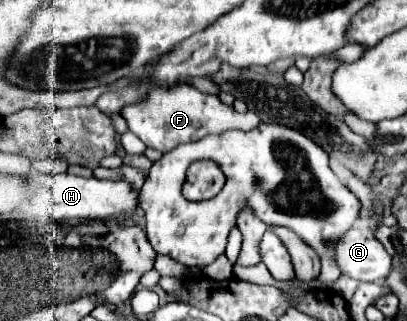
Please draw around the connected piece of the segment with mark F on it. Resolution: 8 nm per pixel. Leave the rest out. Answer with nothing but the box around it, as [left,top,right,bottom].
[121,84,259,152]

